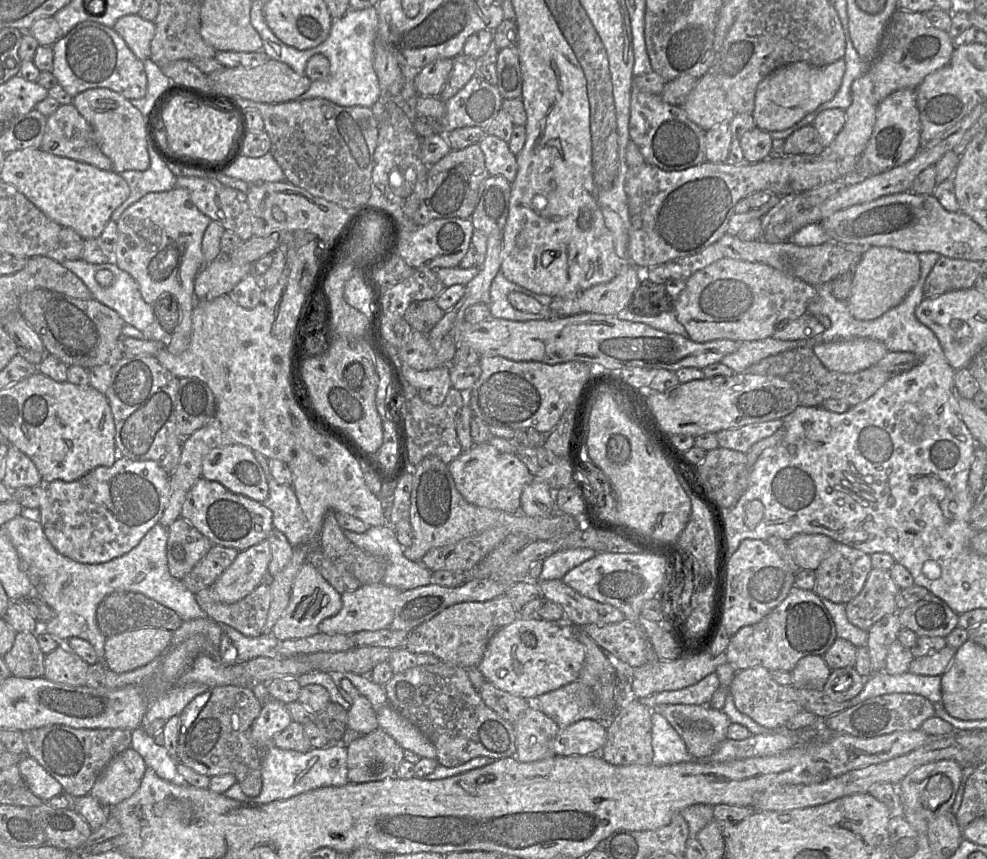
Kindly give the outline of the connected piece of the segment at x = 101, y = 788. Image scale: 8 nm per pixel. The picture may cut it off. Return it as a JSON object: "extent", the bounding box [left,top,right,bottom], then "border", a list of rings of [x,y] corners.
{"extent":[89,747,146,807],"border":[[[130,747],[112,758],[89,794],[103,805],[114,807],[139,789],[146,770],[143,757]]]}

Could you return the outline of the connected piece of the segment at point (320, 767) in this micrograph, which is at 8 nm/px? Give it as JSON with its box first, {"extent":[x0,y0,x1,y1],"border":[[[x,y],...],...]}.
{"extent":[223,729,360,804],"border":[[[347,729],[342,744],[330,744],[322,749],[312,748],[306,753],[280,749],[279,747],[269,745],[262,752],[262,787],[260,793],[254,798],[248,797],[244,794],[240,784],[236,782],[223,794],[228,798],[238,801],[267,804],[277,800],[286,800],[322,787],[340,787],[349,784],[347,775],[347,748],[343,744],[348,744],[358,737],[360,737],[358,733]]]}

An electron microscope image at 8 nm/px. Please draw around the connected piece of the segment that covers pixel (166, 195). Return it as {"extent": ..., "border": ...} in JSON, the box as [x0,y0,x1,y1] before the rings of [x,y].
{"extent":[113,186,211,355],"border":[[[177,186],[144,195],[117,221],[113,261],[134,278],[146,303],[153,305],[163,294],[172,294],[178,301],[180,321],[165,344],[165,349],[174,355],[183,353],[190,345],[195,306],[194,281],[204,267],[202,239],[211,221],[192,202],[189,191]]]}

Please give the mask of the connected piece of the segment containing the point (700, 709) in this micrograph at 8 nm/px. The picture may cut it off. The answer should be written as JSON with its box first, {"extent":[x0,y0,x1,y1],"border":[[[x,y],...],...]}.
{"extent":[653,704,731,760],"border":[[[664,704],[653,711],[668,720],[695,760],[708,757],[727,738],[731,723],[723,710],[709,705]]]}

